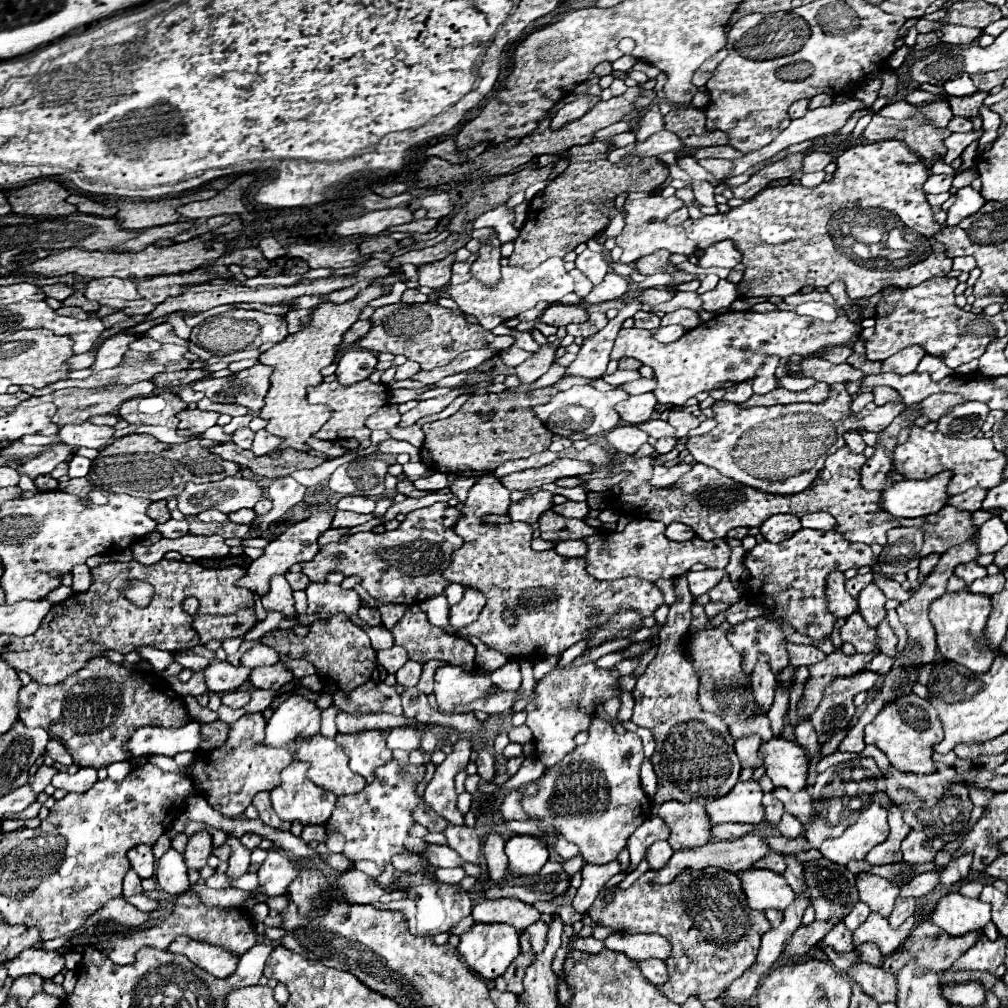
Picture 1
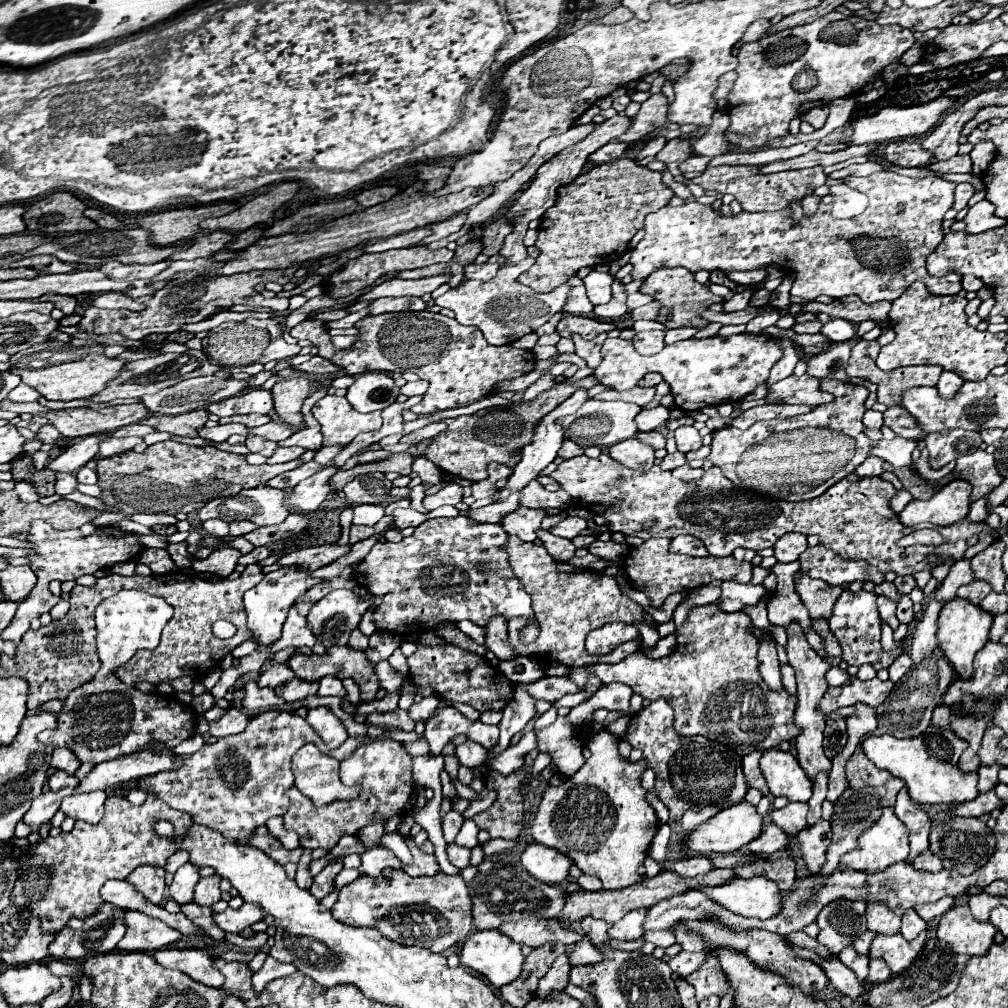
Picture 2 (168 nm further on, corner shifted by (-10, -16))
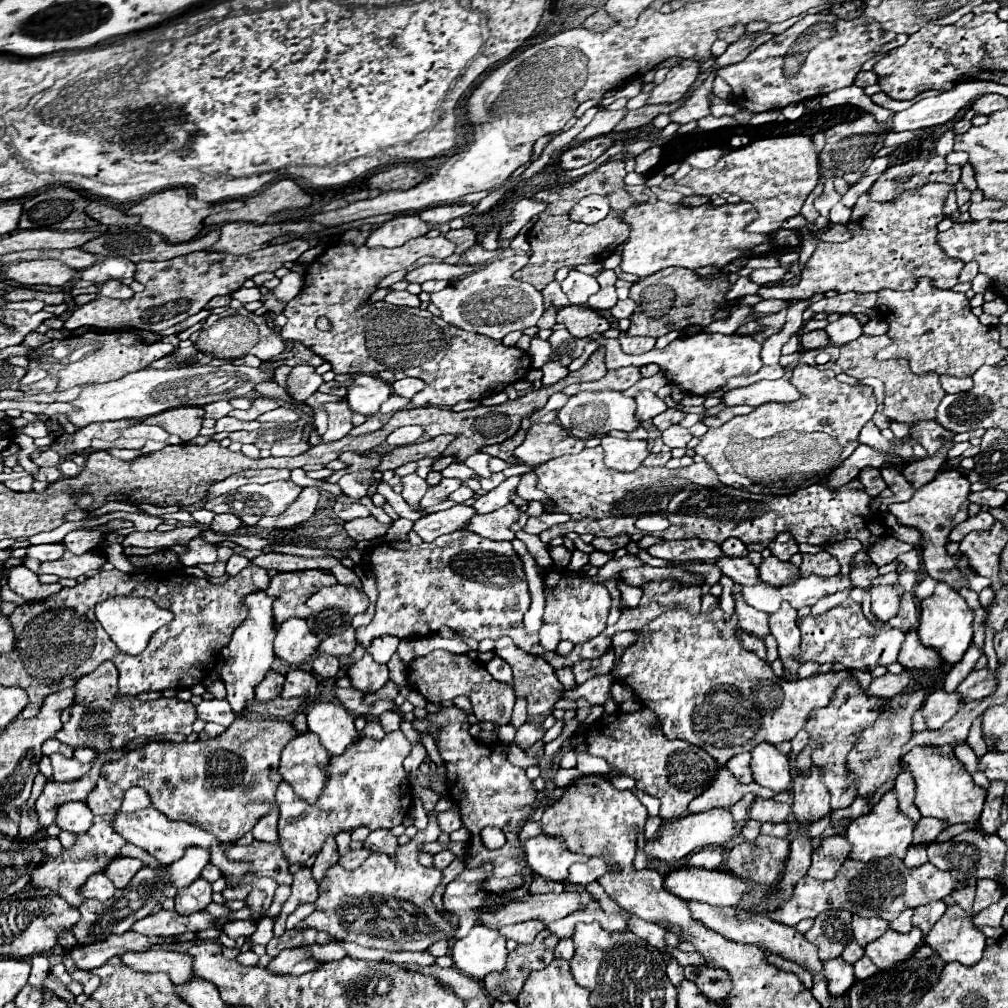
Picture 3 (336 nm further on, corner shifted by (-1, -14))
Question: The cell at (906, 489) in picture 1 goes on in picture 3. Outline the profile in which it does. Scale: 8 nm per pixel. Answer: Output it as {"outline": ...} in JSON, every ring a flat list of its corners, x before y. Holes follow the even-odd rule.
{"outline":[[941,470,935,480,931,480,929,484,921,486,907,502,899,502,899,504,891,504,889,512,897,518,899,524,903,526,911,526,915,530,919,530,921,534,921,546,923,546,923,562,925,562,925,570,931,578,935,580,943,580,945,584,953,586,955,590,967,588,969,586,969,574,973,574,973,568,963,570,959,566,959,556,951,556,947,552,947,542,949,542,949,534,951,530,959,524,967,520,967,496,969,496,969,480,965,478,965,474,961,470]]}

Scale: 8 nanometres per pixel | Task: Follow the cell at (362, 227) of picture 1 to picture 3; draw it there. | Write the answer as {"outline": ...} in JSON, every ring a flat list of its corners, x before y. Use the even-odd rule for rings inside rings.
{"outline":[[401,214,393,220,381,224,377,230,371,232,367,238,367,246,383,246,383,248,397,248,405,242,425,236,431,230,427,222,423,222,417,214]]}

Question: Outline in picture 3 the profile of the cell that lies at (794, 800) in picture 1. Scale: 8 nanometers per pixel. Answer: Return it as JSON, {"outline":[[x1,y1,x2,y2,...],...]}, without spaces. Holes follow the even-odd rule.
{"outline":[[755,798,755,802,749,808,749,818,757,822,787,822,791,814,791,804,781,804,775,800,763,800]]}

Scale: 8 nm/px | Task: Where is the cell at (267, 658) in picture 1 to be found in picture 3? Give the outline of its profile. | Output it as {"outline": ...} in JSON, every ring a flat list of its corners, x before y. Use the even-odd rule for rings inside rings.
{"outline":[[271,670,271,672,263,678,263,682,255,688,255,698,257,698,261,704,277,698,277,696,281,694,283,682,285,682,285,678,283,678,281,674,277,674,277,672]]}

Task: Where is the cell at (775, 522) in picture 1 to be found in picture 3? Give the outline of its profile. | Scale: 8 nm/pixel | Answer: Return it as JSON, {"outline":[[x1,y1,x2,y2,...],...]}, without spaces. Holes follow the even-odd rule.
{"outline":[[787,532,779,534,779,536,769,544,769,550,771,550,771,554,777,556,779,560,789,560,793,554,799,552,797,542,795,542,795,540,791,538,791,534,787,534]]}

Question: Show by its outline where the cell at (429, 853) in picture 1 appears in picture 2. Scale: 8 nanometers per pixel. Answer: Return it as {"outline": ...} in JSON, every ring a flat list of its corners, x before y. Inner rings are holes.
{"outline":[[408,838,408,846,414,856,414,862,410,866,404,864,406,874,410,874,410,876,436,876,440,872,440,866,438,866,438,860,434,854,424,854,422,850,418,850,414,846,414,842,410,838]]}

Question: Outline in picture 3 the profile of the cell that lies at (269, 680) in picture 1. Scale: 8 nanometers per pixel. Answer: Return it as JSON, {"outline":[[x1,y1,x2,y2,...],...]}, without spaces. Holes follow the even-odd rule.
{"outline":[[291,670,287,672,285,686,281,692,281,698,301,698,301,696,315,696,319,686,319,678,313,672,307,670]]}

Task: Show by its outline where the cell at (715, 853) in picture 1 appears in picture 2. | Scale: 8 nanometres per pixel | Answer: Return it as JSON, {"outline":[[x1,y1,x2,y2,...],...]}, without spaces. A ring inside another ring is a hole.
{"outline":[[714,868,702,876,694,876,694,878,684,878,684,876,676,876,670,870,662,870,658,876,650,878,650,880,642,880,638,884,632,884,628,888,618,888,618,890,598,890,598,892,588,892,588,890,580,890,574,894,566,894,566,906,560,912,558,918,566,918,570,922,580,920,584,916,592,916,592,918,602,918,606,922,618,922,626,912,636,910,636,908,650,908,652,904,658,904,666,898,672,896,680,896,688,890,696,890,702,886,722,886,726,882,730,882,732,878,736,878,736,872,732,868]]}

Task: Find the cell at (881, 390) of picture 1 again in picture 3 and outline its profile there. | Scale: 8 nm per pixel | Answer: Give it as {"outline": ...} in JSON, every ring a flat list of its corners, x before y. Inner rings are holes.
{"outline":[[935,420,929,422,917,422,915,426,911,426,911,438,915,438,925,450,927,454,935,454,945,442,953,440,953,432,945,430,943,426,939,426]]}

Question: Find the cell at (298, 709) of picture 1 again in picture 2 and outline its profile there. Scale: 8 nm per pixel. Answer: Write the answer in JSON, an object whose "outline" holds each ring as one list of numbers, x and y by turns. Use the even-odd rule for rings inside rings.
{"outline":[[328,708,308,710,306,722,314,728,314,732,324,740,328,748,338,748,348,738,344,724]]}

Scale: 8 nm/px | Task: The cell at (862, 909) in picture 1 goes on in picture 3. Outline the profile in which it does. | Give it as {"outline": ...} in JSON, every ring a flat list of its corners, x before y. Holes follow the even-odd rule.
{"outline":[[853,940,853,942,851,942,851,944,847,944,847,948,843,950,841,958,843,958,847,964,855,964,863,954,865,954,865,952,863,952,863,948]]}

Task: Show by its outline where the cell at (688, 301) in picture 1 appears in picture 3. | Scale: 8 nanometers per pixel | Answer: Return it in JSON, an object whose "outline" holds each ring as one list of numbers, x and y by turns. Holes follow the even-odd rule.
{"outline":[[768,299,759,302,757,306,753,306,753,312,757,312,759,316,765,316,765,314,775,314,775,312,781,312,785,308,789,308,791,304,785,302,785,300]]}

